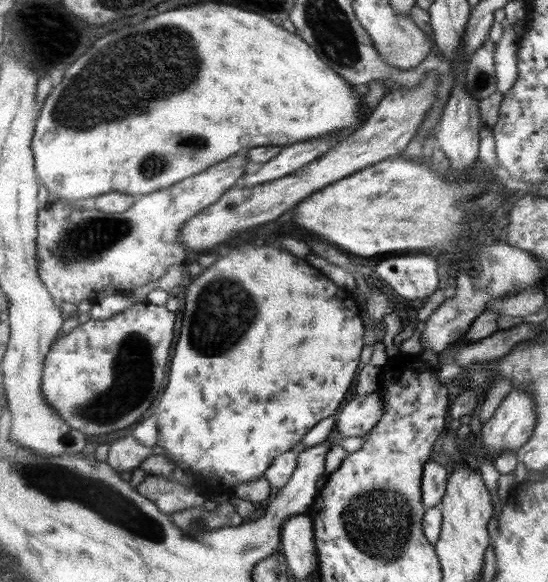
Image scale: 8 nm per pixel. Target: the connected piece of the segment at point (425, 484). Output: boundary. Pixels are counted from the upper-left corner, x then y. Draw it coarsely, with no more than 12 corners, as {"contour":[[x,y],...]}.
{"contour":[[427,461],[421,481],[425,509],[439,506],[448,471]]}

